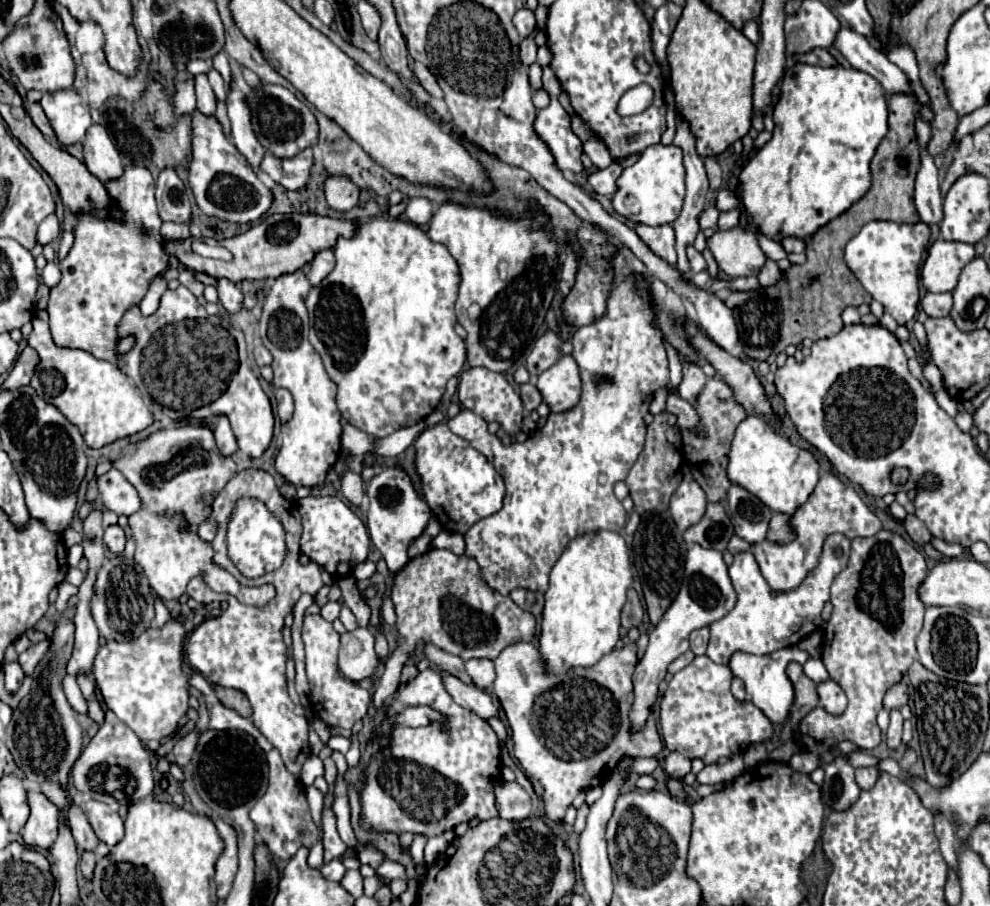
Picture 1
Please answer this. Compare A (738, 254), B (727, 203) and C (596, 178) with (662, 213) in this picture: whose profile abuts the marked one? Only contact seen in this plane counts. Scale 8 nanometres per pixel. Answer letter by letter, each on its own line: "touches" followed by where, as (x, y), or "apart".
A: apart
B: apart
C: touches (617, 183)

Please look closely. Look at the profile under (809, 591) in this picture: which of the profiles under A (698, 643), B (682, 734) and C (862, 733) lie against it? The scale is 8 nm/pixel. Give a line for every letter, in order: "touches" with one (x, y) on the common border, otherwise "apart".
A: touches (708, 640)
B: touches (713, 660)
C: touches (840, 570)

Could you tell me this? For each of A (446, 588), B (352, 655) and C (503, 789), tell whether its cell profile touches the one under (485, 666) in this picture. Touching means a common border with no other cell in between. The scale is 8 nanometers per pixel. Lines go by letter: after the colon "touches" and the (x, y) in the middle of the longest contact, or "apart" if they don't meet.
A: touches (479, 657)
B: apart
C: apart

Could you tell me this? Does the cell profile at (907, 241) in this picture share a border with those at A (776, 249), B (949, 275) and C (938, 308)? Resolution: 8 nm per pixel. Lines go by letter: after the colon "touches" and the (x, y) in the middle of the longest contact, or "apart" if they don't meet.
A: apart
B: touches (920, 266)
C: touches (919, 300)

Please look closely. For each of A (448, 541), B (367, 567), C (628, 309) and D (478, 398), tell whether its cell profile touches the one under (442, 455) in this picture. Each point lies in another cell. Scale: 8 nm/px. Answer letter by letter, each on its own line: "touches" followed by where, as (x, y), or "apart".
A: touches (452, 530)
B: apart
C: touches (490, 463)
D: apart

